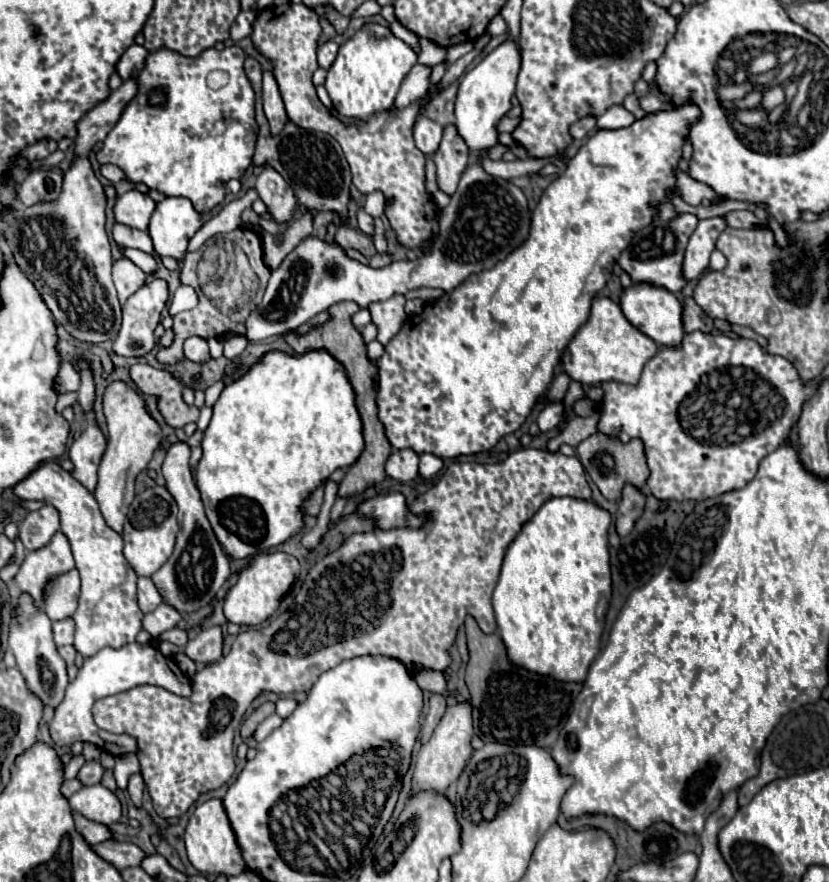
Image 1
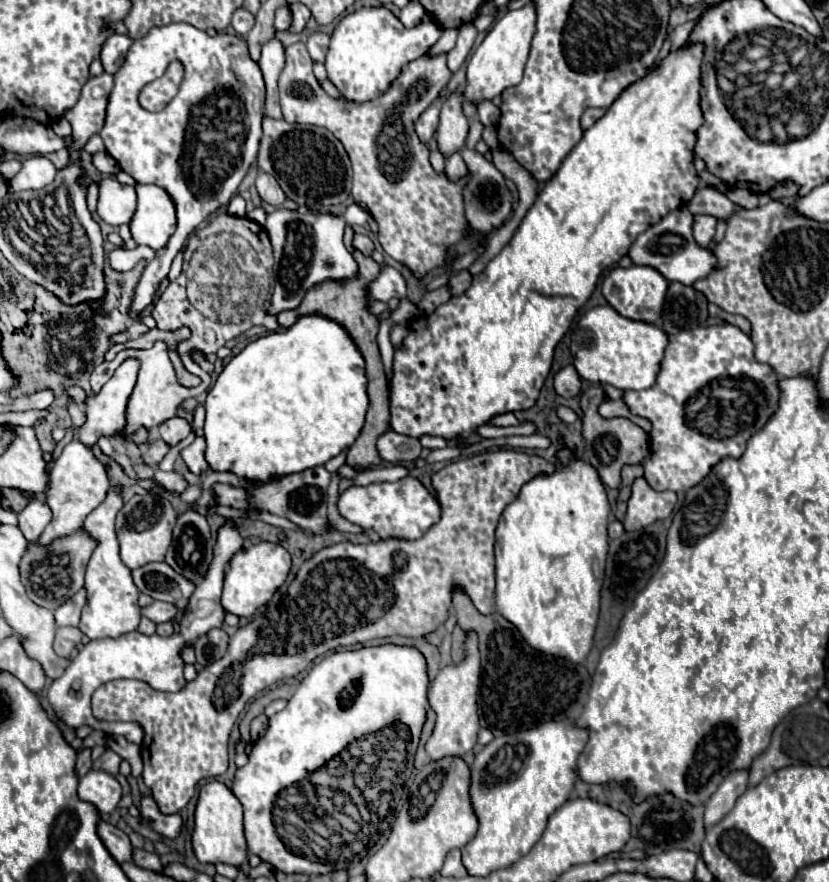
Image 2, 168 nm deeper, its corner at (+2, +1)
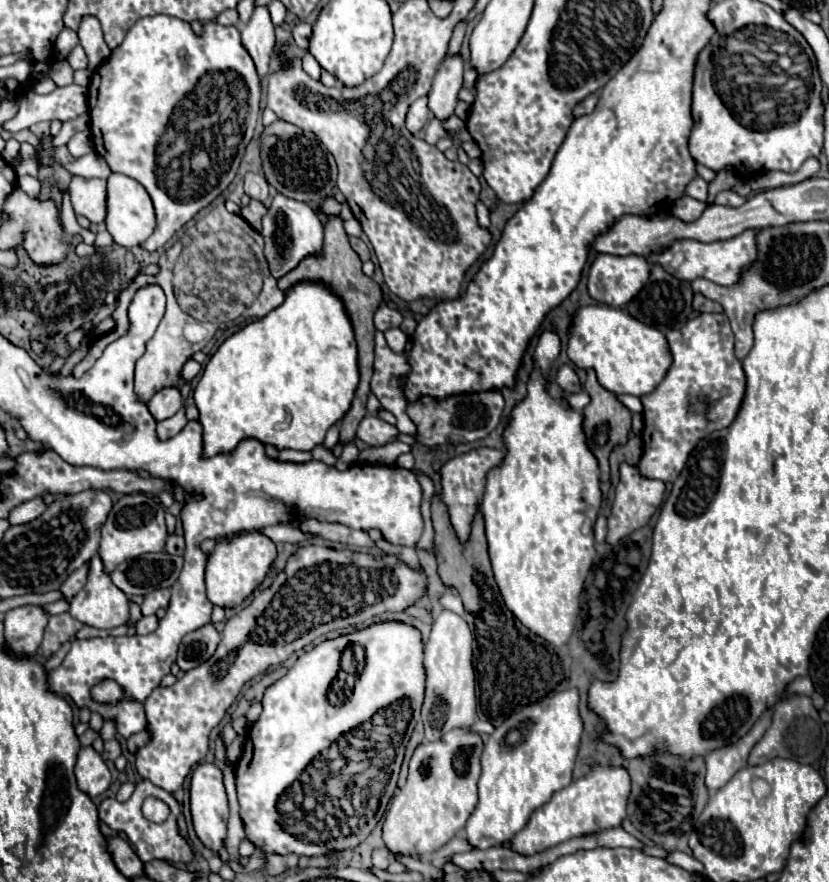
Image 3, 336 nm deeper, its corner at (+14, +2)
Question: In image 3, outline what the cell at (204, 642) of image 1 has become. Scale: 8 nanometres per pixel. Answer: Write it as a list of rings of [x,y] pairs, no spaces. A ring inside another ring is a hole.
[[[206,624],[184,636],[184,640],[180,642],[176,662],[184,672],[192,670],[192,668],[200,666],[202,662],[206,662],[208,658],[212,658],[218,644],[220,644],[220,634],[216,632],[216,628],[212,624]]]

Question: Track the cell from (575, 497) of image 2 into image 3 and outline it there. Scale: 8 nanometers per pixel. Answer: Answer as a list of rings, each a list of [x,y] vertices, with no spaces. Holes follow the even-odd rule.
[[[546,330],[536,346],[536,370],[528,382],[528,396],[512,410],[512,420],[504,430],[506,458],[500,468],[488,474],[486,494],[482,500],[482,516],[486,522],[488,554],[492,572],[504,604],[528,630],[544,638],[552,646],[564,646],[572,636],[574,622],[580,614],[580,594],[584,578],[596,556],[594,522],[602,504],[598,462],[586,446],[582,432],[582,416],[572,408],[564,408],[560,400],[552,400],[544,388],[544,378],[560,352],[560,338]]]

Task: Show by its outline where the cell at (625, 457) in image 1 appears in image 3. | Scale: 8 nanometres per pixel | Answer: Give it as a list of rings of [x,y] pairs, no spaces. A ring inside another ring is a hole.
[[[588,370],[588,376],[586,376],[586,382],[584,382],[584,390],[586,390],[588,396],[590,396],[590,404],[582,410],[582,414],[584,414],[582,430],[584,430],[584,434],[586,434],[586,444],[588,444],[588,448],[592,450],[592,454],[594,454],[596,460],[598,460],[600,480],[602,480],[602,482],[608,482],[608,480],[610,480],[608,456],[610,456],[610,452],[612,452],[620,442],[626,442],[626,440],[628,440],[632,412],[630,412],[626,406],[622,406],[612,392],[608,392],[606,388],[602,388],[602,386],[598,384],[594,370]]]

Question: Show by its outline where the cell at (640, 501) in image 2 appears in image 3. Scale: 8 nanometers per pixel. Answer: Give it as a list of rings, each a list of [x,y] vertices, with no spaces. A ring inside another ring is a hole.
[[[630,464],[620,466],[620,484],[616,488],[616,498],[612,504],[612,514],[608,518],[608,544],[616,544],[620,538],[632,534],[634,530],[646,526],[654,512],[660,508],[664,498],[664,484],[660,480],[646,480],[638,474],[638,470]]]

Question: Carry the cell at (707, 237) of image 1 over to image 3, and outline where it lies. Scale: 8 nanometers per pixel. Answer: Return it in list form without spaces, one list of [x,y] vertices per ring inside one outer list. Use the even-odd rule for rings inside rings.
[[[682,196],[680,200],[674,202],[672,212],[676,218],[680,218],[682,222],[696,222],[696,218],[700,218],[700,214],[706,210],[706,202],[698,202],[694,198]]]

